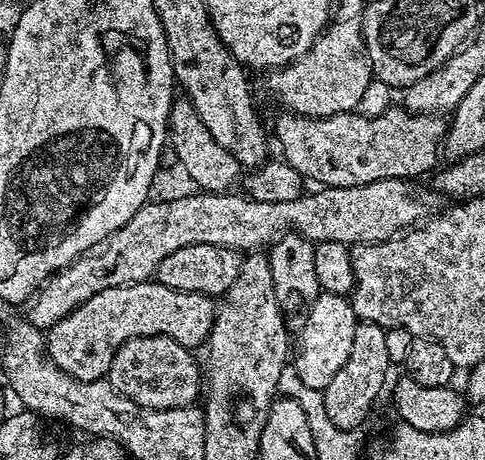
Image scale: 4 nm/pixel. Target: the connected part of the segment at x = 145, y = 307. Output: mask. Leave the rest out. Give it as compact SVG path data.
M155 281L102 289L102 293L94 293L94 297L78 305L78 309L47 328L46 355L76 379L103 379L114 361L114 353L118 353L120 346L134 337L165 335L189 349L196 349L199 343L207 344L217 310L211 295L186 293Z

